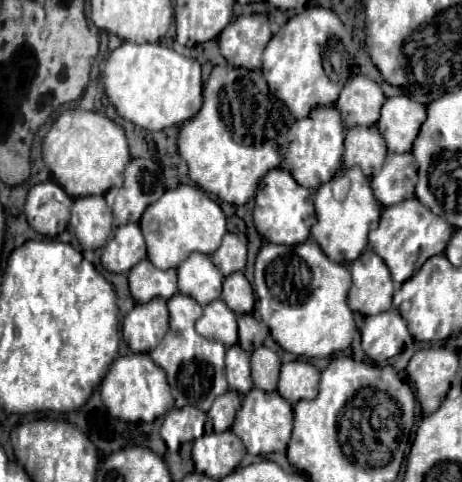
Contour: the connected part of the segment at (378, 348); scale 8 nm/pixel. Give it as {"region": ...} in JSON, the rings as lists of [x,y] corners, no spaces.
{"region":[[[397,309],[367,317],[361,329],[361,339],[367,357],[379,365],[402,352],[406,348],[405,341],[410,341],[410,345],[414,344],[407,323],[403,321]]]}

